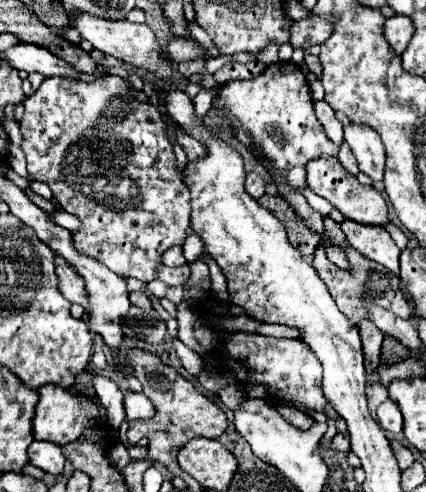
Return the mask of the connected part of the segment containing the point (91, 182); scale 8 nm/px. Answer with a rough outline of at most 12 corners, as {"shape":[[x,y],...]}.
{"shape":[[120,76],[44,78],[28,174],[142,282],[190,228],[170,122]]}

